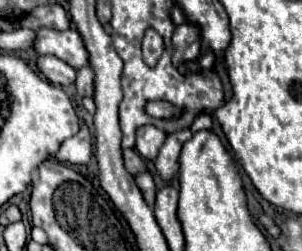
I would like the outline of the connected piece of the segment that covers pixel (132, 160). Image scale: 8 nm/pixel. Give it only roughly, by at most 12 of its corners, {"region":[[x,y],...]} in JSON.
{"region":[[124,149],[124,167],[138,175],[146,169],[142,157],[134,149]]}

